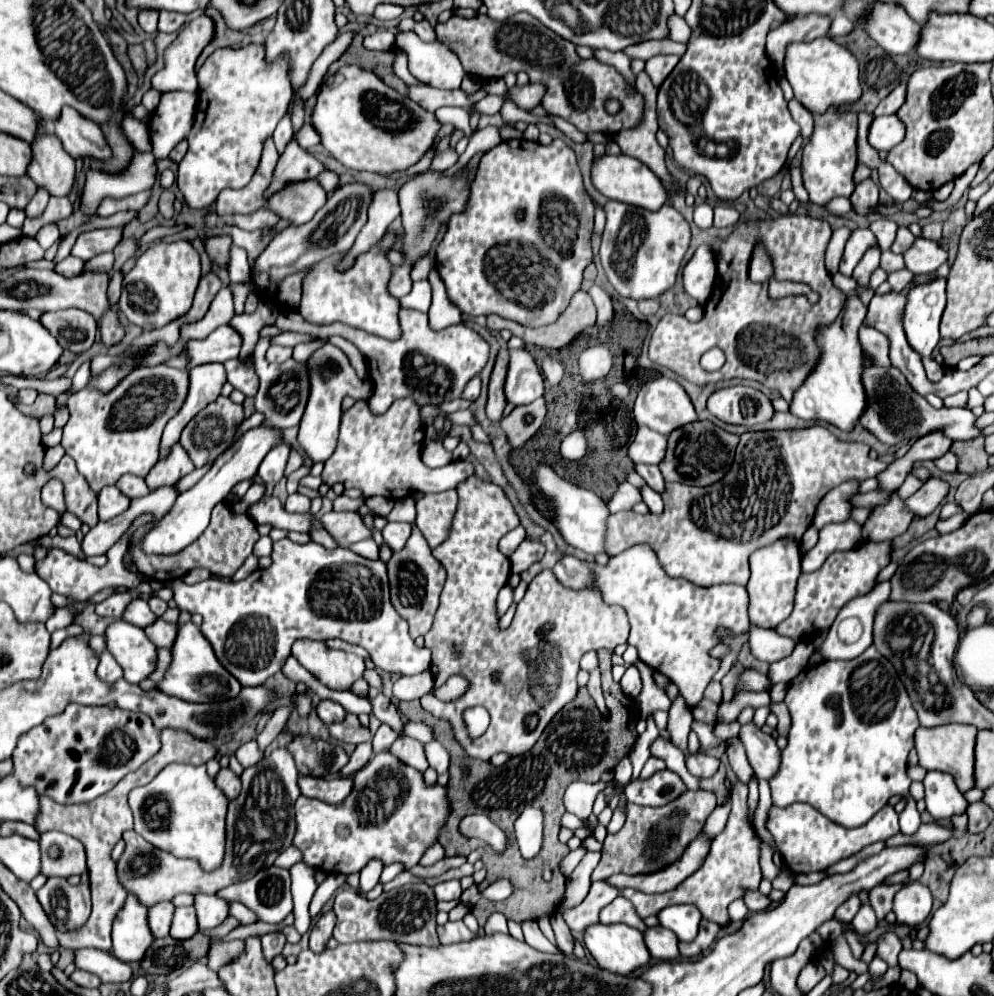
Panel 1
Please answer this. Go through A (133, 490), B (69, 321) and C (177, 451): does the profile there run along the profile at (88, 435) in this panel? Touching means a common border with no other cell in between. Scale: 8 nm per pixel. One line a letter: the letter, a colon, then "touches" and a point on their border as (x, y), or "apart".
A: touches (126, 474)
B: apart
C: touches (152, 466)

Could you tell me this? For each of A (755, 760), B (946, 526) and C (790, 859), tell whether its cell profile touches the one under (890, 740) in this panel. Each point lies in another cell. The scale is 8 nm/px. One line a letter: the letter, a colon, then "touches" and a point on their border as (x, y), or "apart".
A: touches (778, 765)
B: apart
C: touches (826, 816)

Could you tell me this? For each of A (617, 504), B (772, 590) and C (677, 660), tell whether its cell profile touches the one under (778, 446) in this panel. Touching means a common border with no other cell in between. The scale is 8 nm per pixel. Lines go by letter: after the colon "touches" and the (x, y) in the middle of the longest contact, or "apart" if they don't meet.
A: touches (620, 511)
B: touches (764, 546)
C: touches (672, 576)

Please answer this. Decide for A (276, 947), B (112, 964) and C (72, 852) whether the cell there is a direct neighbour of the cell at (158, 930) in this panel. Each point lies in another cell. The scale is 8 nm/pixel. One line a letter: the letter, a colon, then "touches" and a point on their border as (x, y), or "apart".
A: apart
B: apart
C: apart

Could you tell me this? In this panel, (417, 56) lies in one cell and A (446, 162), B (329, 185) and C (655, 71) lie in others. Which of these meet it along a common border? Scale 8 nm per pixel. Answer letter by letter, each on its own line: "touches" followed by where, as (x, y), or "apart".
A: apart
B: apart
C: apart

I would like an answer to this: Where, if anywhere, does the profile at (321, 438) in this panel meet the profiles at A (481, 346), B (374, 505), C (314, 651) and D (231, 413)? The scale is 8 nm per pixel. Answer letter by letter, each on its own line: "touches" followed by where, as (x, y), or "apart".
A: touches (372, 387)
B: apart
C: apart
D: apart

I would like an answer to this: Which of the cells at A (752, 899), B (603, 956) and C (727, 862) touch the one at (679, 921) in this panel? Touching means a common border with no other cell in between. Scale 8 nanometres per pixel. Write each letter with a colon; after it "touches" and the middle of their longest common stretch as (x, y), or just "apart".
A: apart
B: apart
C: touches (682, 904)

